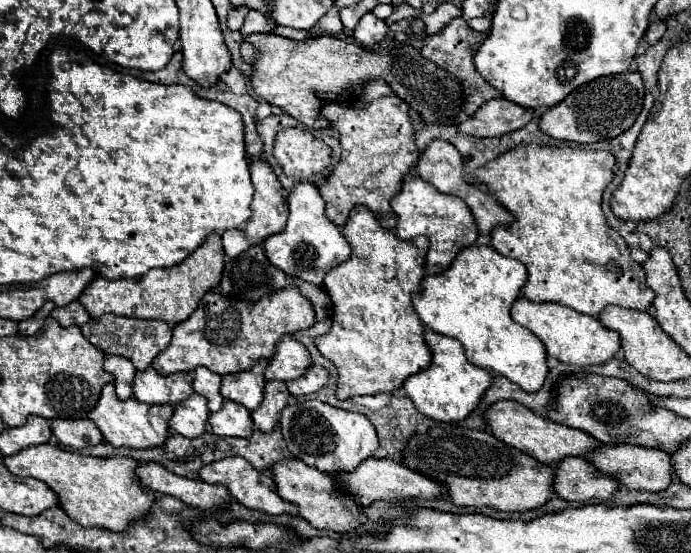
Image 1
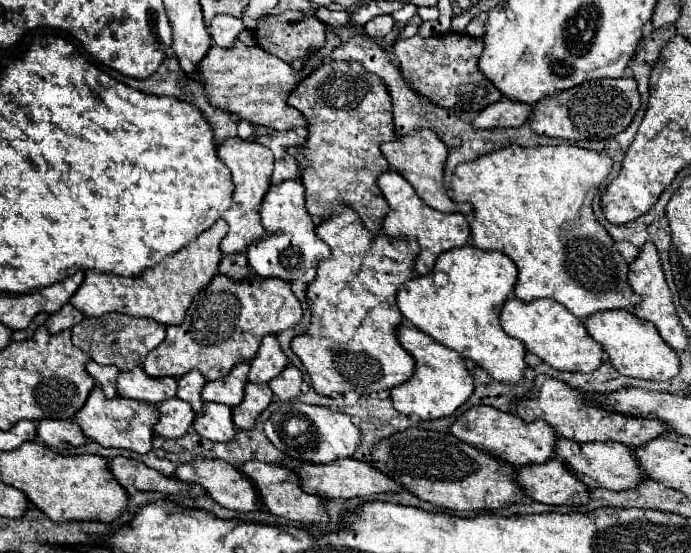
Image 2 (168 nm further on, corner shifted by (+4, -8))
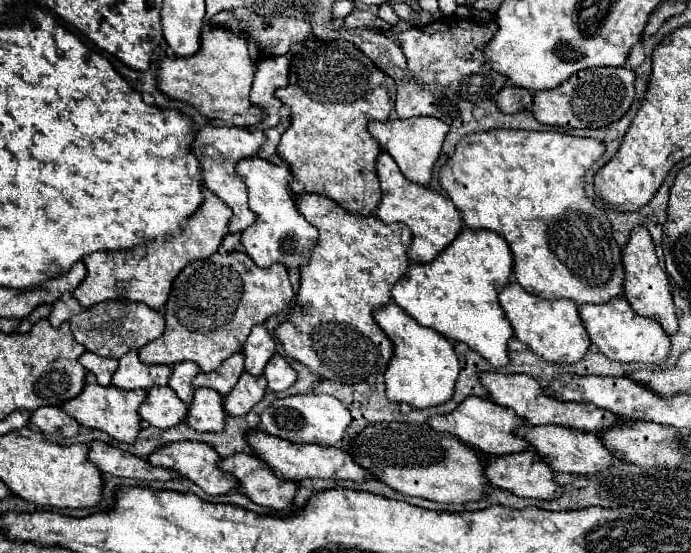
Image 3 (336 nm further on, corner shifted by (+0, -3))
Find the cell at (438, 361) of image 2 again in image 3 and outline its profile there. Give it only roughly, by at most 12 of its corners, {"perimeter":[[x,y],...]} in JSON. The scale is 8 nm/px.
{"perimeter":[[396,303],[374,311],[394,345],[386,395],[416,409],[454,397],[450,339]]}

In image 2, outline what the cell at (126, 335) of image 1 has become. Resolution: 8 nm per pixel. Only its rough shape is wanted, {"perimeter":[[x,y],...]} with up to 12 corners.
{"perimeter":[[128,314],[72,326],[72,344],[98,364],[142,366],[164,326]]}

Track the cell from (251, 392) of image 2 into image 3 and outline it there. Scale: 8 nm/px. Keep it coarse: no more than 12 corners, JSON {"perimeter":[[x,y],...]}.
{"perimeter":[[242,373],[224,409],[246,415],[266,393],[264,375]]}

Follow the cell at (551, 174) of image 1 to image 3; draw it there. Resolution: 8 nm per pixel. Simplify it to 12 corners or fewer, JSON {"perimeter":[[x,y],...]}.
{"perimeter":[[466,135],[440,183],[506,239],[544,299],[624,293],[622,249],[584,191],[604,143]]}

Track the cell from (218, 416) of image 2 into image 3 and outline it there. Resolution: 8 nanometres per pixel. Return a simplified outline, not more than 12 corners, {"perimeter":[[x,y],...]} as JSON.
{"perimeter":[[200,387],[186,423],[196,431],[226,425],[222,395]]}

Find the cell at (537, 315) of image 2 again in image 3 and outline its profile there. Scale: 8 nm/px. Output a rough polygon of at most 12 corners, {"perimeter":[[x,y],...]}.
{"perimeter":[[516,281],[500,305],[516,339],[550,363],[590,349],[576,303],[544,299]]}

